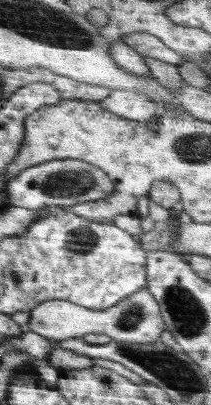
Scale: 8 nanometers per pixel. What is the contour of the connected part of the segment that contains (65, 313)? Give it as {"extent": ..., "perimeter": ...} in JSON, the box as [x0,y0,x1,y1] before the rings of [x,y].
{"extent":[28,287,167,343],"perimeter":[[[146,287],[104,310],[88,309],[66,300],[48,300],[39,303],[29,313],[28,329],[47,340],[62,341],[70,338],[83,338],[92,333],[105,333],[114,341],[153,343],[159,341],[161,334],[167,329],[159,303]]]}

